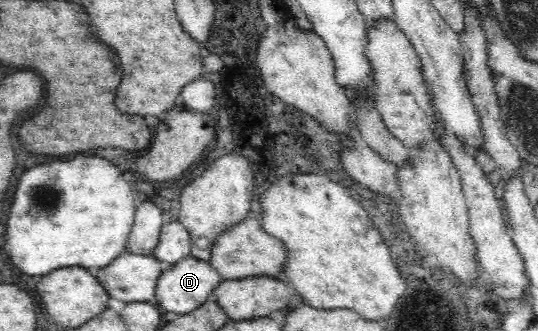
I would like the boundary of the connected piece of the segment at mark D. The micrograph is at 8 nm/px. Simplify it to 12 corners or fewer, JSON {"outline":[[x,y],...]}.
{"outline":[[190,254],[164,268],[155,300],[165,312],[189,314],[221,278]]}

